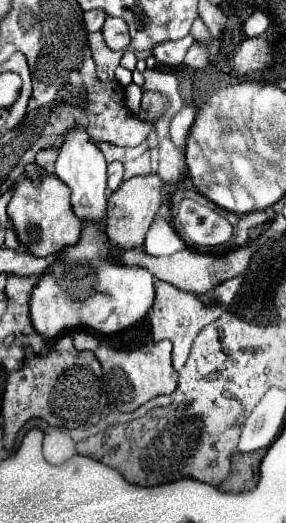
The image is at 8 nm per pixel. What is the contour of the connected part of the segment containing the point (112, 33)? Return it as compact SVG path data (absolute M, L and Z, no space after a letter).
M109 16L107 22L105 22L105 28L101 32L103 32L103 38L105 38L105 42L111 50L125 50L131 44L127 24L121 18L111 18Z

